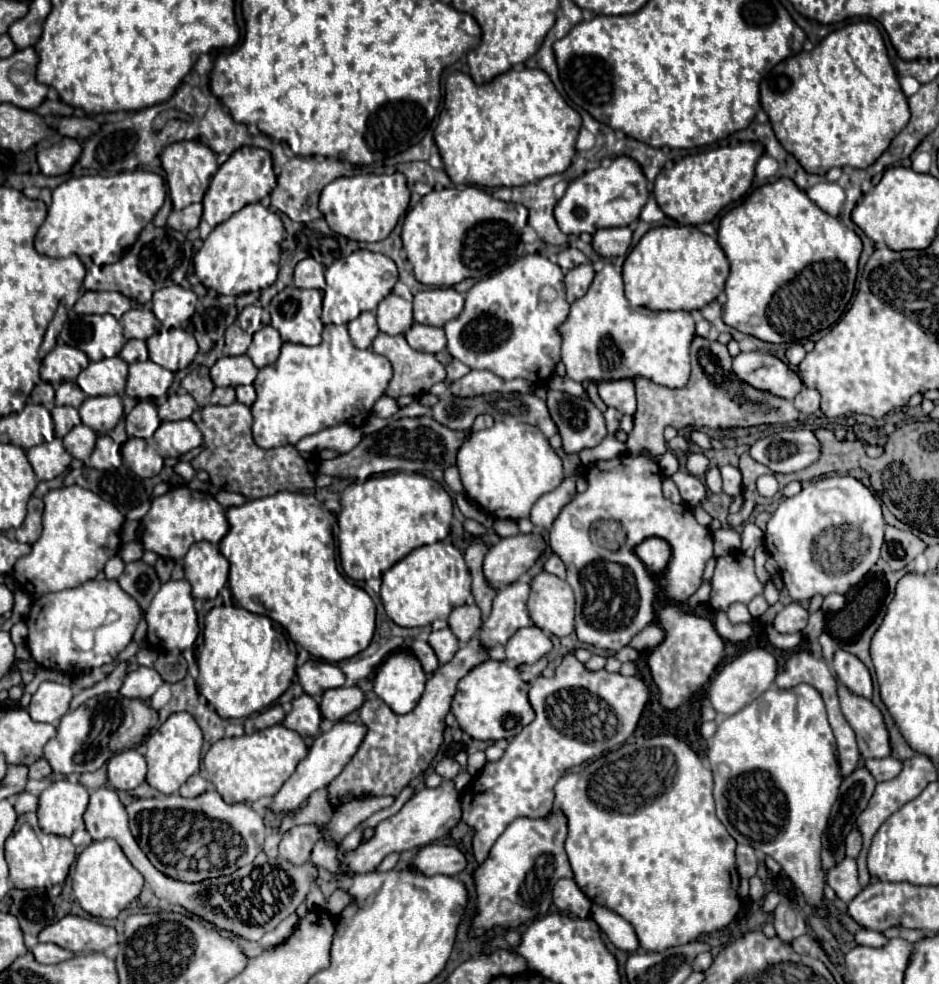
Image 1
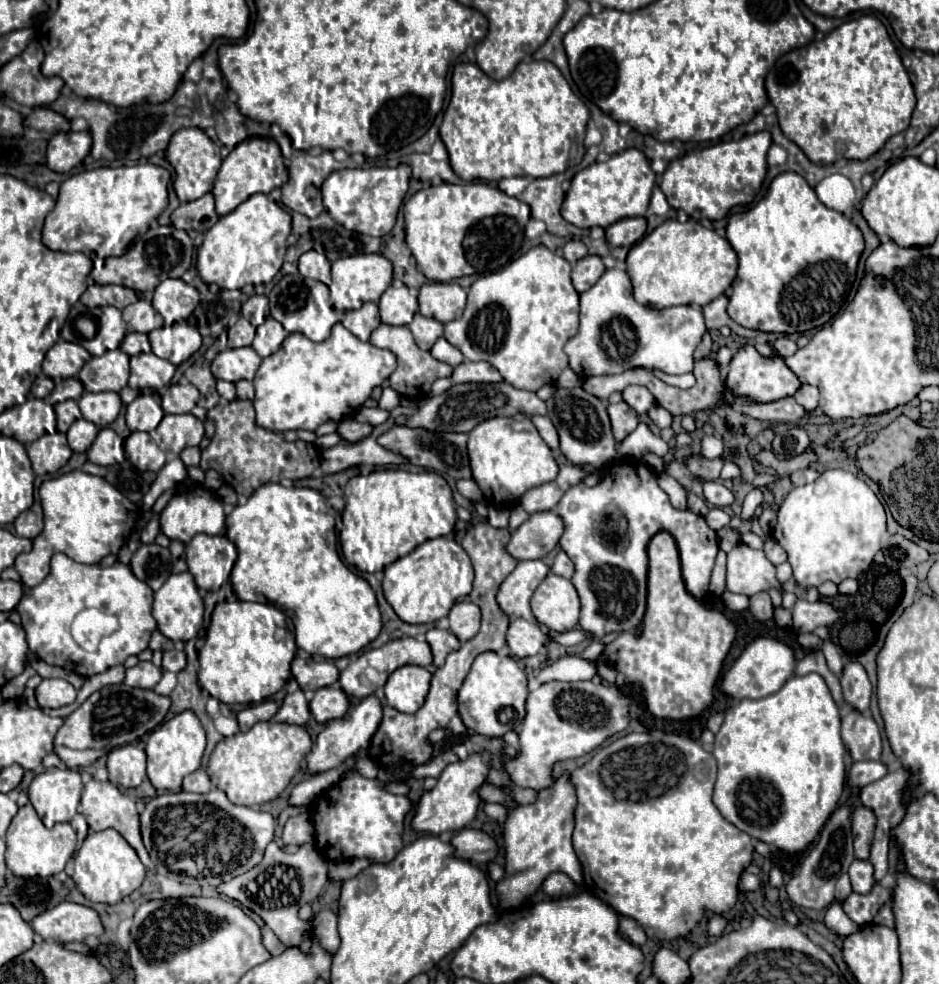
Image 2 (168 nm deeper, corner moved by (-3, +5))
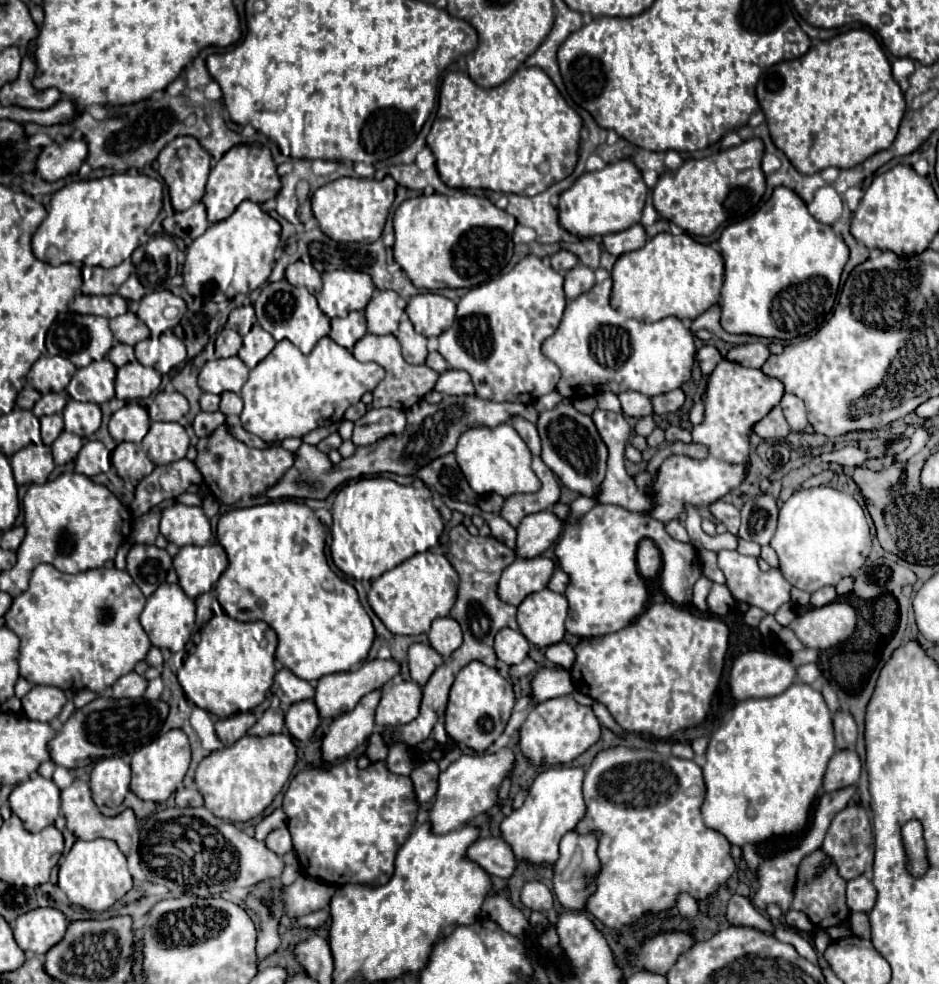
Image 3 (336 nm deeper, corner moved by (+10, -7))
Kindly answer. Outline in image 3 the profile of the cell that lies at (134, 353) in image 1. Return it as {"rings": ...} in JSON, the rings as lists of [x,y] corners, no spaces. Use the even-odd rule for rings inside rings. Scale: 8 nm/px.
{"rings":[[[118,343],[118,345],[114,345],[114,347],[110,349],[108,359],[110,359],[116,367],[122,367],[122,365],[126,365],[126,363],[130,363],[130,361],[136,361],[136,357],[134,357],[134,347]]]}

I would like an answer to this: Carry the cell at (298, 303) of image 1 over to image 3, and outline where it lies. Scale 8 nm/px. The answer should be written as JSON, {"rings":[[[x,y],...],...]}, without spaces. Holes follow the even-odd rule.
{"rings":[[[288,281],[268,283],[260,291],[260,297],[256,299],[254,309],[262,329],[266,329],[276,341],[282,341],[282,339],[292,341],[304,355],[308,355],[314,349],[314,345],[330,333],[330,317],[326,317],[320,311],[316,297],[308,289],[294,287]]]}

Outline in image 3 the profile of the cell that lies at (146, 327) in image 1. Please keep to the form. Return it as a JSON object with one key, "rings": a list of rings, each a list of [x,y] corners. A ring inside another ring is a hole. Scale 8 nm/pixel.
{"rings":[[[130,311],[110,319],[110,329],[114,333],[114,339],[126,345],[136,345],[138,341],[144,341],[150,337],[150,331],[146,329],[146,325],[142,325],[142,321],[138,321],[138,317]]]}

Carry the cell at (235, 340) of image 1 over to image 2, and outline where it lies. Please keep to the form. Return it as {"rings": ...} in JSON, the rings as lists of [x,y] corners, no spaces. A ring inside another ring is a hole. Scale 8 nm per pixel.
{"rings":[[[241,317],[233,327],[229,327],[229,347],[245,347],[251,345],[255,337],[255,327]]]}

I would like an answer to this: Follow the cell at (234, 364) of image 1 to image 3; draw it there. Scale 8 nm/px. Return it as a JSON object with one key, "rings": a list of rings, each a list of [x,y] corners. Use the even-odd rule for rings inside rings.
{"rings":[[[228,357],[228,359],[214,359],[208,361],[198,375],[198,385],[202,391],[208,393],[224,393],[224,391],[234,391],[240,393],[242,385],[248,379],[248,369],[242,365],[238,357]]]}

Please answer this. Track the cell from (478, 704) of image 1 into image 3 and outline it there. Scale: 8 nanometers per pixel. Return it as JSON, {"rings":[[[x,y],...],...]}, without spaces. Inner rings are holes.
{"rings":[[[472,661],[456,675],[452,685],[446,709],[446,731],[454,741],[460,741],[476,753],[482,753],[502,735],[514,703],[516,697],[512,685],[494,667]]]}

